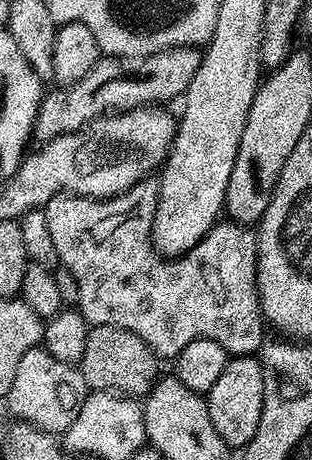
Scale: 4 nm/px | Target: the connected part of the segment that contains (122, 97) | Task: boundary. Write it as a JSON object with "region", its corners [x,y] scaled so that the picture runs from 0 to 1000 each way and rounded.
{"region":[[[564,100],[554,109],[510,109],[503,117],[468,117],[458,126],[324,124],[304,148],[263,174],[231,187],[192,187],[138,207],[115,254],[112,298],[131,311],[179,300],[189,291],[221,291],[279,274],[298,257],[324,254],[349,243],[426,239],[446,230],[538,226],[548,213],[574,215],[603,193],[609,174],[622,174],[622,157],[635,157],[635,139],[647,124],[644,111],[622,100]]]}

